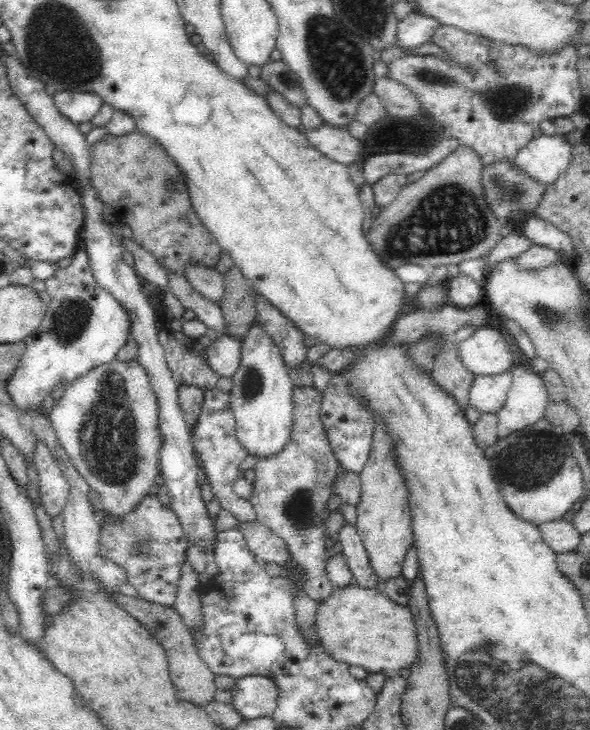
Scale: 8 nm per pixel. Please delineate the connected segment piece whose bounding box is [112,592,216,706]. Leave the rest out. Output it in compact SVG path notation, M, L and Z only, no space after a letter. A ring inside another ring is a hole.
M113 592L114 601L130 615L137 618L151 632L151 635L159 641L165 650L167 661L169 662L169 674L171 681L176 686L176 692L182 700L192 702L192 704L204 706L214 698L216 687L214 685L215 674L208 668L208 665L200 659L194 639L190 635L190 630L184 624L182 617L174 607L164 606L147 600L142 597L123 595L120 592Z

